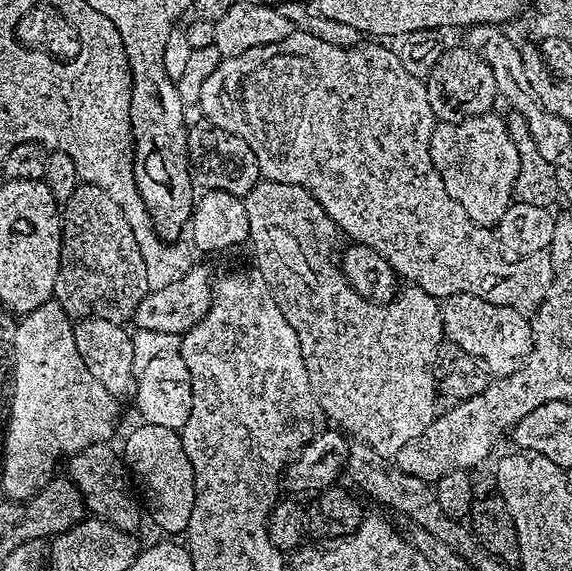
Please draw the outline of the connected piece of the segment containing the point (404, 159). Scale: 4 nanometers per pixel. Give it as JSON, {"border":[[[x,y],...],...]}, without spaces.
{"border":[[[295,30],[291,36],[280,42],[272,42],[268,46],[256,46],[252,50],[244,50],[244,54],[225,57],[220,66],[212,72],[208,82],[204,82],[198,95],[197,107],[202,108],[201,115],[210,123],[220,126],[220,130],[228,130],[228,134],[236,134],[236,138],[244,138],[244,142],[252,146],[252,154],[256,154],[256,160],[265,179],[308,190],[333,223],[335,220],[352,236],[351,239],[367,244],[379,252],[393,266],[395,273],[408,279],[406,281],[413,287],[422,288],[435,298],[472,294],[476,298],[484,298],[484,302],[492,302],[496,306],[508,306],[523,314],[537,312],[554,281],[555,261],[546,254],[511,258],[503,252],[497,235],[491,229],[481,228],[479,224],[472,222],[472,218],[468,218],[468,214],[464,214],[464,206],[460,206],[460,202],[456,202],[456,198],[452,198],[452,194],[444,190],[444,182],[432,162],[430,143],[436,121],[432,114],[432,106],[428,106],[428,90],[424,81],[404,70],[404,62],[400,62],[393,47],[391,49],[366,47],[332,46],[332,42],[324,42],[313,31]]]}

